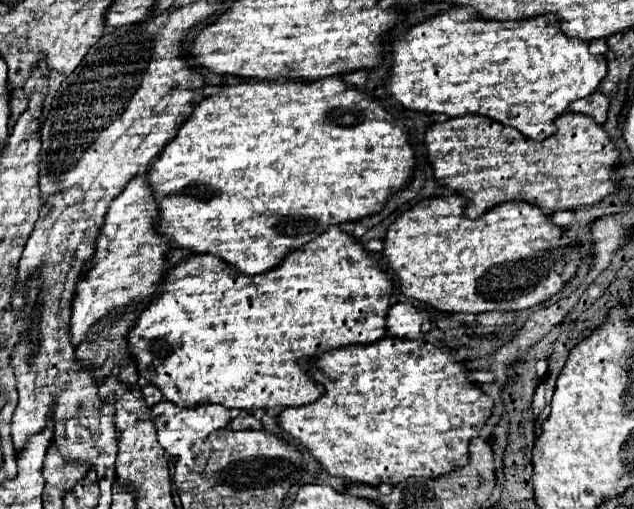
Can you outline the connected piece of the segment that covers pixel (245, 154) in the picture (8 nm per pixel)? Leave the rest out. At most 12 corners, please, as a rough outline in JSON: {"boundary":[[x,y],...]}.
{"boundary":[[342,77],[238,83],[150,169],[158,231],[244,275],[412,181]]}

